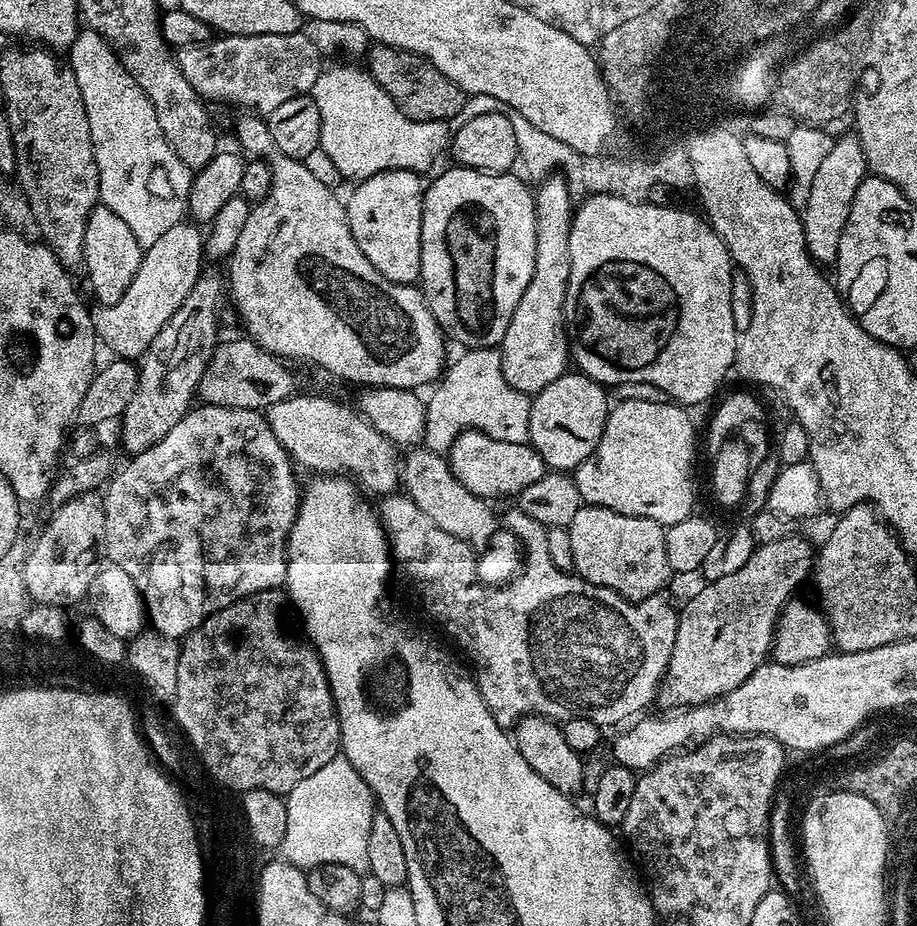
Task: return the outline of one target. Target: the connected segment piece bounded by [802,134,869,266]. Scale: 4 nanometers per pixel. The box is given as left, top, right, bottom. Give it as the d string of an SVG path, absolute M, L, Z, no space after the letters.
M854 134L835 137L820 169L814 173L814 182L806 190L808 196L802 207L802 230L806 238L806 250L821 266L835 265L838 258L838 242L842 242L842 230L846 230L846 218L850 218L850 206L854 206L854 194L869 175L868 163L862 150L862 142Z

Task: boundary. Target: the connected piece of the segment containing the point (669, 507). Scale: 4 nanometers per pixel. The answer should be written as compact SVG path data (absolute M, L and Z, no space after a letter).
M624 400L609 411L598 446L586 462L574 469L580 499L585 505L593 504L618 514L650 518L665 526L693 515L696 480L692 477L692 463L696 460L696 428L679 403L660 400Z

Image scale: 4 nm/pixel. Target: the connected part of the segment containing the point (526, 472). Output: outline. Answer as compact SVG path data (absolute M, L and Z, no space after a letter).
M467 428L452 443L446 459L452 465L452 473L460 477L466 490L489 502L496 502L499 496L519 497L526 486L534 486L546 471L543 458L532 449L531 443L502 442L498 438L490 438L490 434L479 432L477 428Z

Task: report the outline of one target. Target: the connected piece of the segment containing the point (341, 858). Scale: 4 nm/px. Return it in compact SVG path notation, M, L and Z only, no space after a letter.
M343 754L326 762L326 766L322 766L322 770L317 770L315 774L310 774L310 778L302 778L302 782L298 782L298 786L294 786L294 790L287 793L286 799L287 832L279 851L287 863L301 870L311 870L320 864L341 864L350 866L358 873L363 873L369 867L368 843L374 817L374 794L368 789L368 783L361 778L355 766Z

